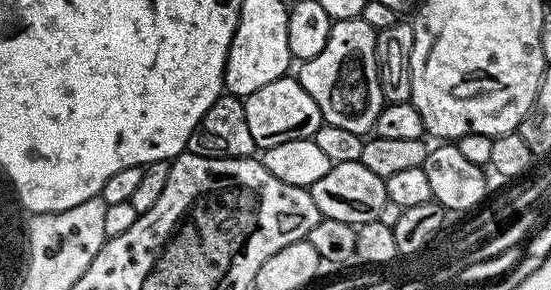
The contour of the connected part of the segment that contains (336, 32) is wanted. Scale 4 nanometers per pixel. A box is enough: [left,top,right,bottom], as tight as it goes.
[296,17,384,135]

